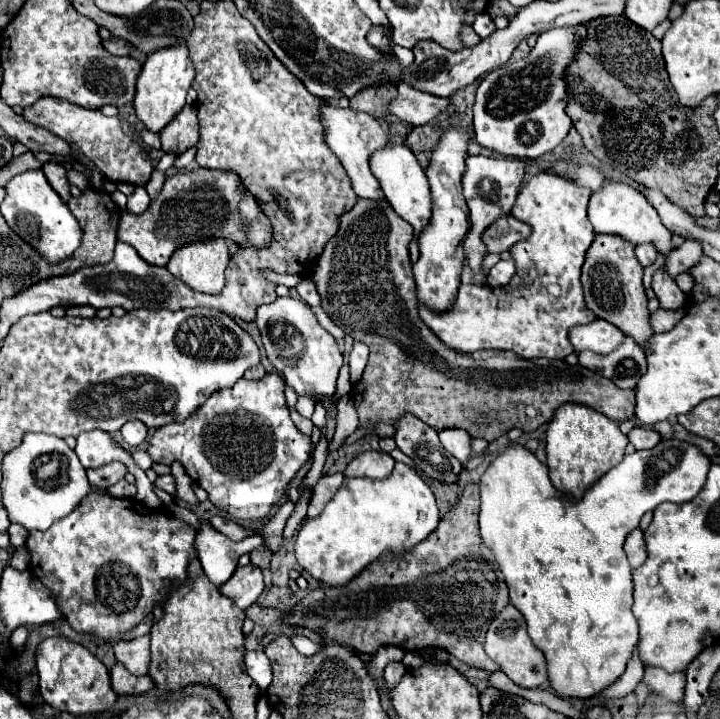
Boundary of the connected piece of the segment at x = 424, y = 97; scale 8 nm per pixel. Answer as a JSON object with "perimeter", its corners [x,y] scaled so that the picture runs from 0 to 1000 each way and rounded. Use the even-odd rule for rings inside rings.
{"perimeter":[[[556,115],[554,132],[549,140],[543,140],[540,154],[543,154],[543,160],[554,163],[557,168],[579,177],[579,174],[590,174],[599,166],[604,166],[624,146],[626,146],[624,138],[604,135],[604,132],[579,127],[579,124],[568,121],[565,115]]]}

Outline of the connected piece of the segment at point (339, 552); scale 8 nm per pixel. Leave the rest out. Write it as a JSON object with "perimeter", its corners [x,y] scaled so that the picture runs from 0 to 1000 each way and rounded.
{"perimeter":[[[549,644],[546,658],[538,666],[479,666],[460,697],[451,702],[449,713],[440,722],[424,725],[413,741],[410,772],[413,783],[440,808],[457,816],[482,814],[499,794],[504,794],[513,783],[518,783],[526,772],[546,766],[549,772],[563,769],[588,752],[596,741],[604,739],[610,727],[610,708],[604,702],[604,691],[593,672],[576,658],[574,650],[563,644]]]}

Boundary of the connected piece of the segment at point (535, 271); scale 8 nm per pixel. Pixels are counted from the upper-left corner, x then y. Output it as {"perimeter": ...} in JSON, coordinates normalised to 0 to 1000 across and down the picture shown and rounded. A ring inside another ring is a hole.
{"perimeter":[[[749,238],[740,243],[740,249],[724,260],[710,293],[715,305],[738,313],[732,335],[721,335],[707,346],[710,360],[715,363],[715,382],[710,391],[690,402],[640,396],[626,433],[607,438],[582,424],[585,444],[618,480],[643,491],[699,485],[713,488],[726,499],[785,499],[793,494],[790,458],[826,444],[813,427],[804,391],[813,352],[826,332],[826,321],[815,305],[818,274],[818,263],[799,257],[768,238]]]}

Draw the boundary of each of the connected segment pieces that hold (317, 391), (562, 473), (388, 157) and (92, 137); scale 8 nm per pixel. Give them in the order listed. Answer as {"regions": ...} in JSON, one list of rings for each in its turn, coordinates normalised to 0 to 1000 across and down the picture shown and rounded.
{"regions":[[[[385,413],[385,419],[357,430],[354,449],[363,460],[371,499],[413,549],[426,549],[438,561],[449,552],[463,552],[471,513],[476,510],[476,494],[463,466],[440,449],[429,424],[410,413]]],[[[796,561],[776,566],[757,605],[760,650],[768,677],[796,694],[807,694],[826,669],[865,641],[871,616],[871,608],[860,599],[860,588],[849,586],[838,574]]],[[[563,202],[538,204],[538,207],[524,210],[515,218],[515,235],[518,235],[521,246],[526,249],[529,263],[535,268],[535,274],[540,277],[543,288],[549,291],[549,296],[554,296],[554,302],[560,302],[565,310],[571,310],[571,316],[576,321],[576,332],[582,332],[588,316],[593,316],[593,310],[599,307],[599,266],[596,266],[590,238],[579,227],[576,216]]],[[[63,135],[43,149],[35,149],[32,163],[46,174],[68,179],[71,185],[82,188],[96,202],[110,207],[124,224],[129,224],[129,229],[146,246],[151,246],[160,255],[201,257],[210,246],[210,238],[213,238],[210,218],[168,182],[163,163],[146,163],[135,152],[115,152],[110,146],[99,146],[96,140],[85,140],[76,135]]]]}

